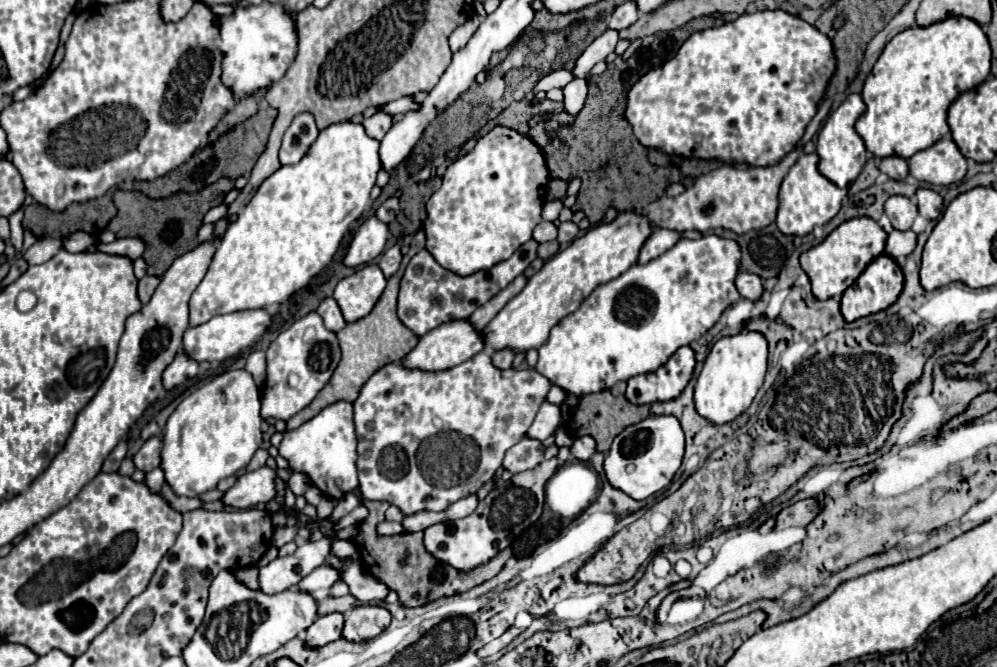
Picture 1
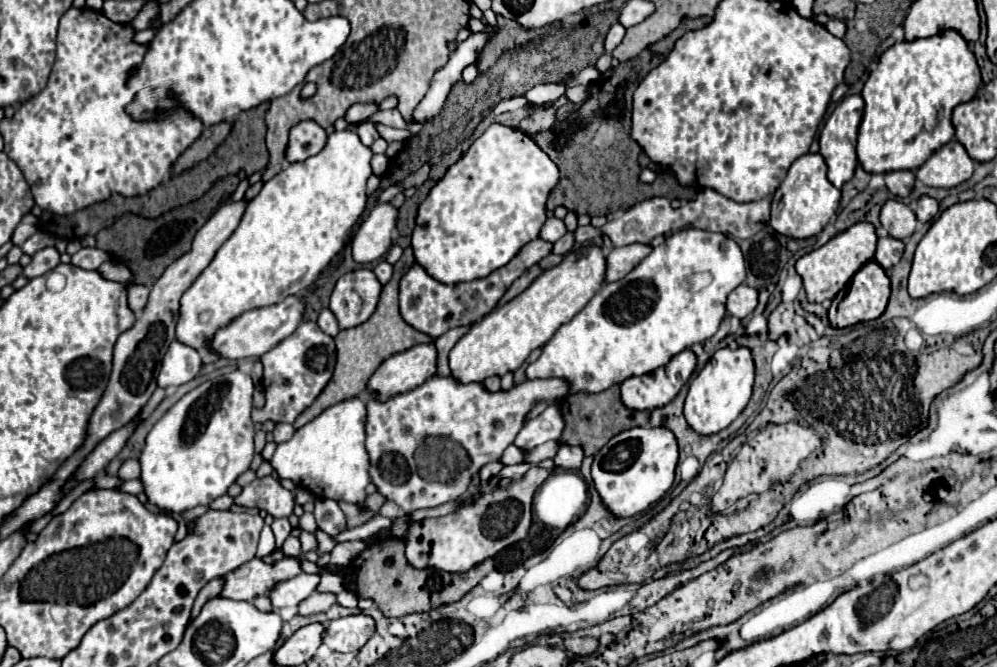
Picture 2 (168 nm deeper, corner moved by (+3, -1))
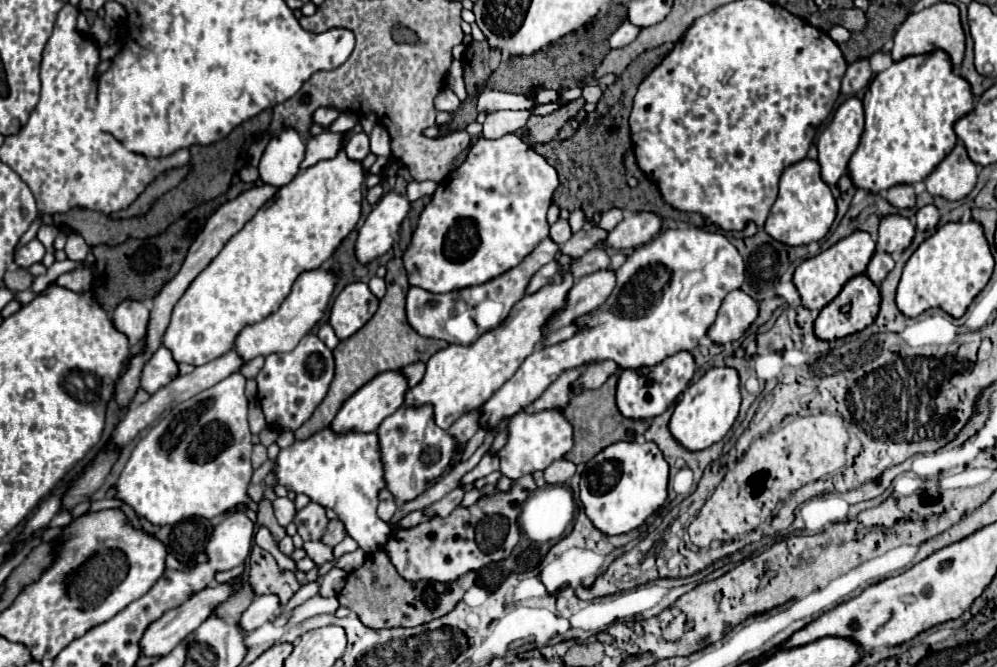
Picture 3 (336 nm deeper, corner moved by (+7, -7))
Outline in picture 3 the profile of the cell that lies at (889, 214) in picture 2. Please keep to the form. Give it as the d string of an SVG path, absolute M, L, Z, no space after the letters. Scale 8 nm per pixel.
M885 215L879 223L879 245L887 253L901 253L913 241L915 227L901 215Z

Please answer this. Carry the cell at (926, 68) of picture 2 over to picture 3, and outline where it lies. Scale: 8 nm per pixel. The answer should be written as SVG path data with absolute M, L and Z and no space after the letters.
M941 49L911 55L875 75L863 97L865 131L849 161L855 187L871 193L893 185L923 181L953 149L957 135L953 123L973 109L973 93L967 79L953 71L949 55Z

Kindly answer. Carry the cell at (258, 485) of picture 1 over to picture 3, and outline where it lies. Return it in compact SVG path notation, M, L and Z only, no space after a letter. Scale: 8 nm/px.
M277 497L273 501L273 509L275 509L275 517L281 527L287 527L295 517L295 505L289 497Z

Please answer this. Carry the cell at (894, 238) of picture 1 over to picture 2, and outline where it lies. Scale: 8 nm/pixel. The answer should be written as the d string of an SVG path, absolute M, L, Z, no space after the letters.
M885 237L877 241L877 251L875 251L875 261L883 267L883 269L891 269L893 265L897 265L897 261L901 259L905 245L903 241L897 241L893 237Z

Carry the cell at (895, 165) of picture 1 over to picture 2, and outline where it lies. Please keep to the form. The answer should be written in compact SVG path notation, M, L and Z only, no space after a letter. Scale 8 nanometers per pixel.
M891 171L885 175L887 189L897 197L907 197L913 191L915 173L913 171Z

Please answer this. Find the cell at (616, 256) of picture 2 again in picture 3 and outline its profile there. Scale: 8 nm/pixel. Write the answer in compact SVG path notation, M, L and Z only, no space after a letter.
M601 269L601 271L595 271L595 273L579 279L573 285L573 289L569 291L567 309L557 313L551 319L545 333L549 333L551 329L569 325L579 315L585 315L585 313L597 309L611 295L611 291L615 287L615 279L617 279L617 275L613 269Z

